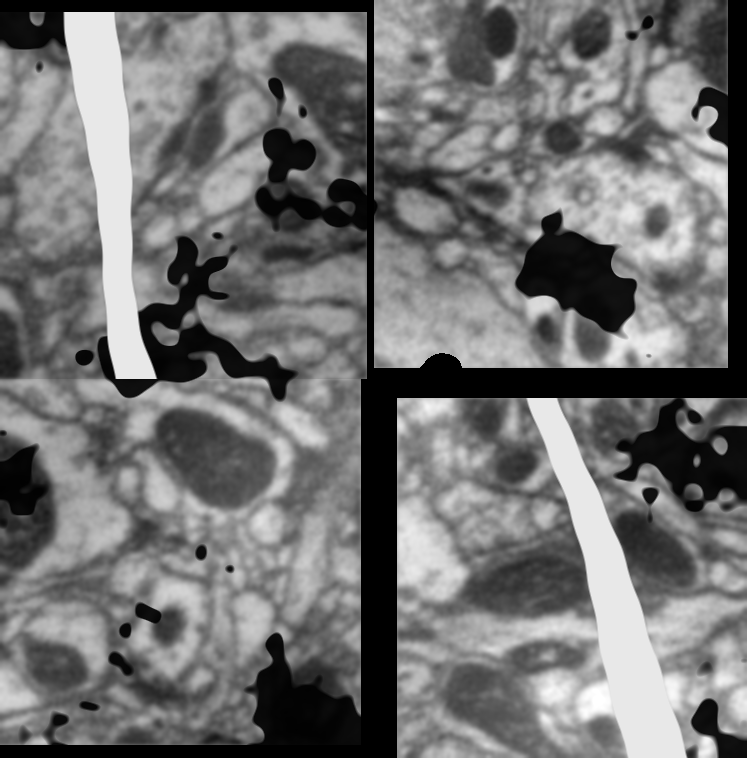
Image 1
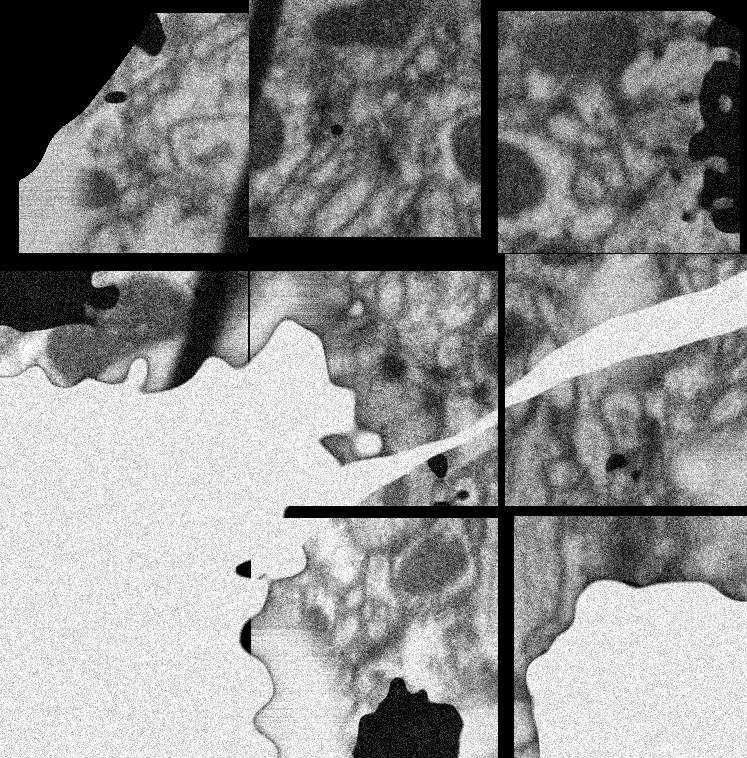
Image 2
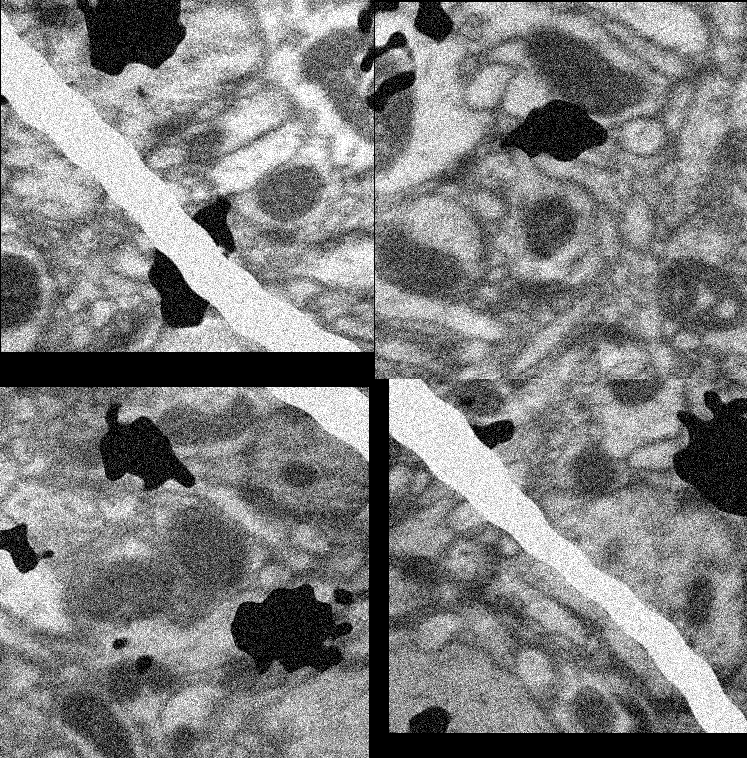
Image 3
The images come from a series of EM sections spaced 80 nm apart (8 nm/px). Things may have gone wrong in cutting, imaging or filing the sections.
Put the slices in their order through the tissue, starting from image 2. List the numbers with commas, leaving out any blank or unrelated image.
2, 3, 1

